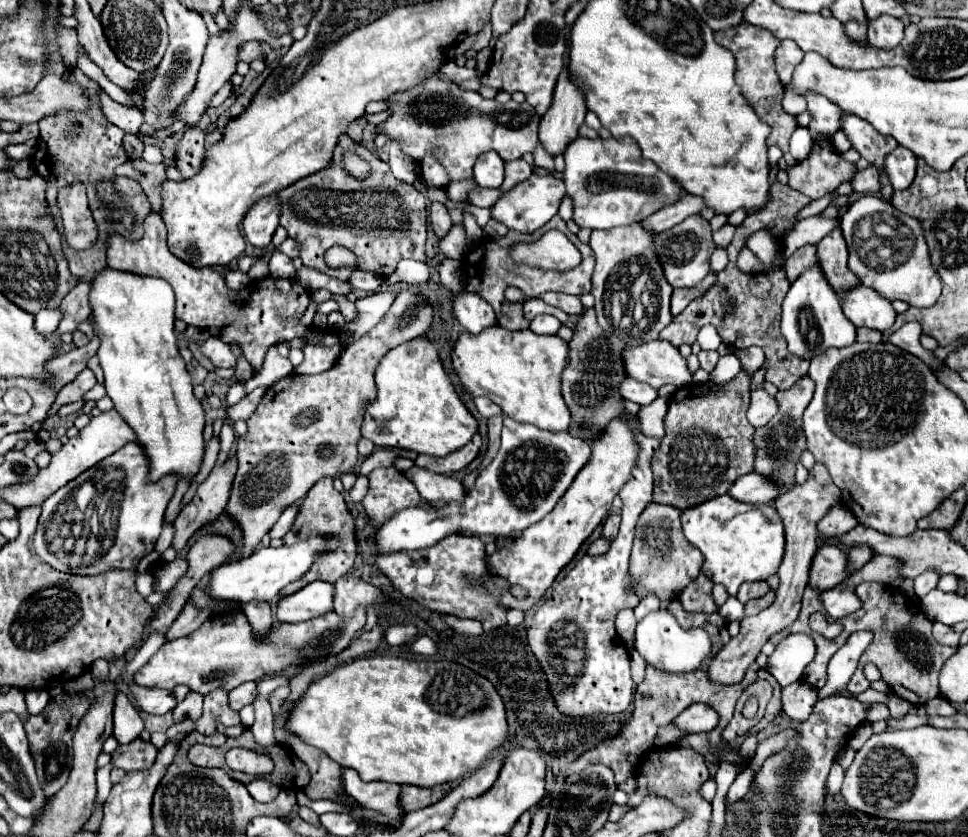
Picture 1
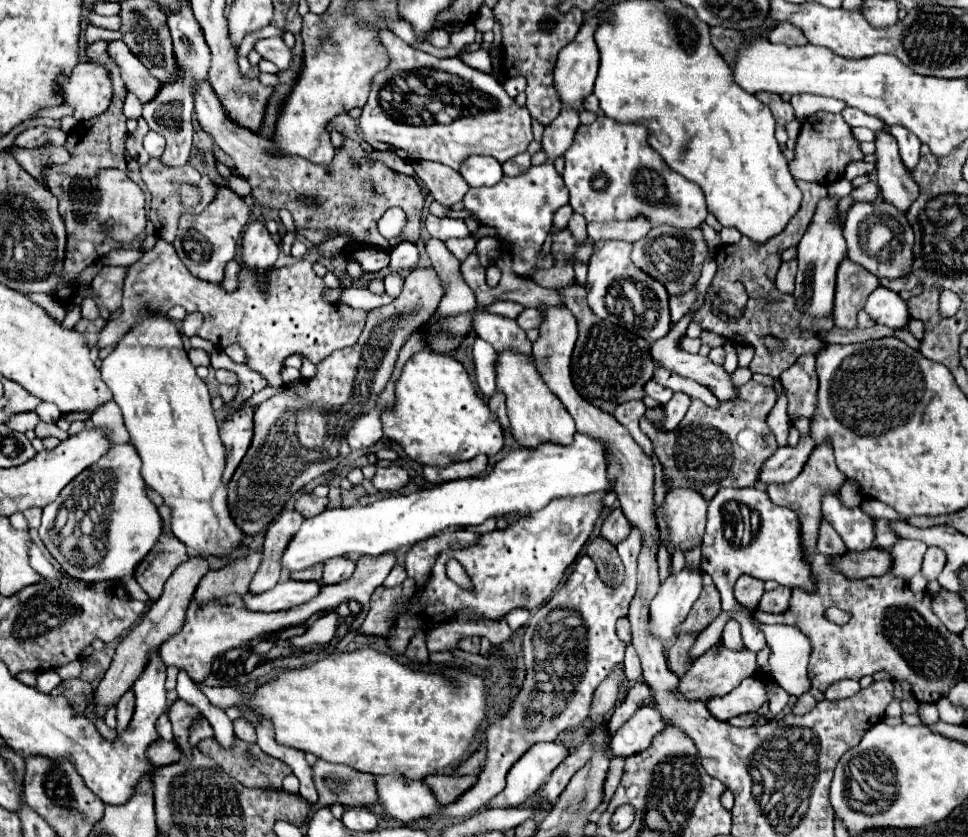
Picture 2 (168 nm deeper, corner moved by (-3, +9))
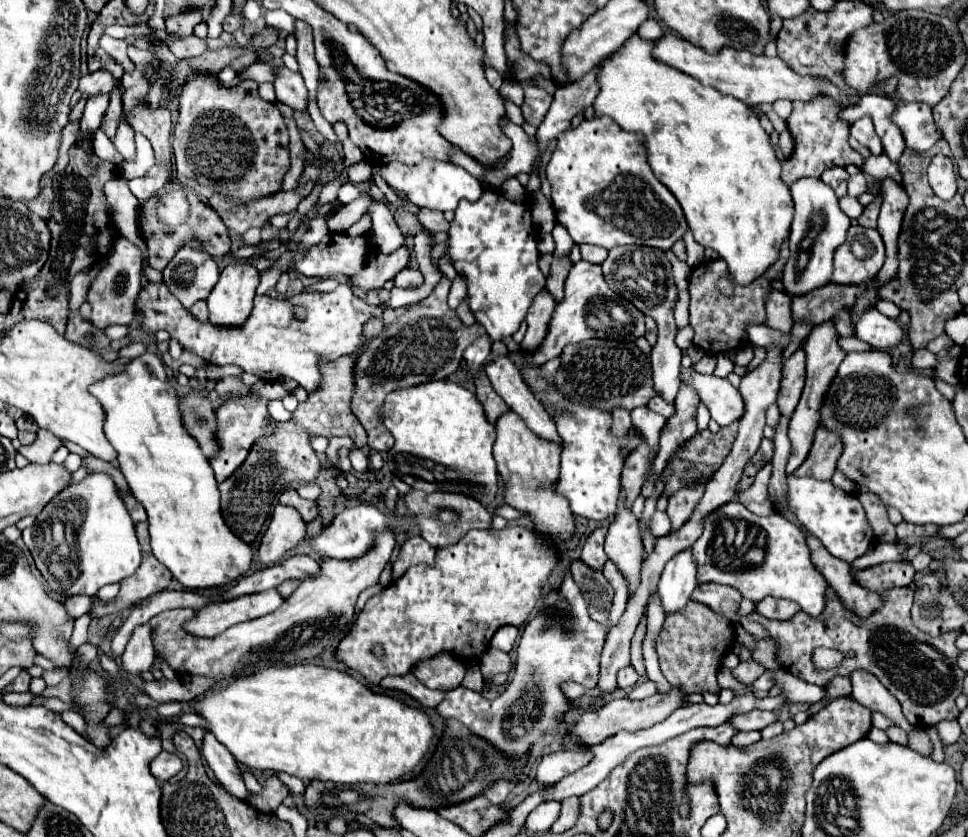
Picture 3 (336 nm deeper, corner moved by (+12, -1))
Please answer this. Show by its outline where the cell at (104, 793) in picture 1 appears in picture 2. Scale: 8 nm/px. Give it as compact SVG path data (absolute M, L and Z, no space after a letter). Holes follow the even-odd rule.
M128 690L128 692L120 698L120 702L118 702L118 706L116 706L116 720L118 720L118 724L116 724L116 734L124 732L124 728L128 728L132 716L134 716L134 692Z

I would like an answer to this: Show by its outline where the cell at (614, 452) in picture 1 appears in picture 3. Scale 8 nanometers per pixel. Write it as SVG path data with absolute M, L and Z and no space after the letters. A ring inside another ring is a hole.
M507 526L503 530L471 530L465 538L461 538L461 542L437 548L435 562L431 566L411 566L407 574L403 574L397 582L391 582L383 594L375 594L359 612L351 630L337 644L337 660L365 676L371 684L379 684L385 676L407 674L415 664L433 658L439 652L447 652L467 666L479 664L497 628L505 624L521 626L535 610L545 582L557 566L557 558L557 552L549 544L541 542L531 528ZM377 644L383 648L383 656L373 652Z

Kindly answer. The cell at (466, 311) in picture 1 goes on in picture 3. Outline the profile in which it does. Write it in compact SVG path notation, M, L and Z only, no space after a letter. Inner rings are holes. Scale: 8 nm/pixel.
M501 356L495 362L491 362L487 366L487 376L489 376L495 392L505 400L505 404L513 412L517 412L523 418L523 422L529 426L529 430L533 430L533 434L537 434L539 438L543 438L547 442L555 442L563 448L561 436L557 434L551 416L535 400L535 396L531 394L529 386L521 378L519 370L509 360L509 356Z

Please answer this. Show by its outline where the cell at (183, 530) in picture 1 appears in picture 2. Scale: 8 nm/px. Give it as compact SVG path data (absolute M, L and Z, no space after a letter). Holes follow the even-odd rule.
M240 408L238 412L230 414L220 428L220 438L226 450L226 468L222 474L224 484L230 482L234 470L238 468L252 442L252 414L254 408Z

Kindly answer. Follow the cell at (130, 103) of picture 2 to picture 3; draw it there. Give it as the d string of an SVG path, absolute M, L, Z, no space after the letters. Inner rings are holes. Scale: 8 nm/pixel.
M121 122L121 126L117 128L117 134L113 138L113 144L115 144L117 152L123 156L123 160L127 160L127 162L135 160L135 144L133 144L133 128L131 126Z

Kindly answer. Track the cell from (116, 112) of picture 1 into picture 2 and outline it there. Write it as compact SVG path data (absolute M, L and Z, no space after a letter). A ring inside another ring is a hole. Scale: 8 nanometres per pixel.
M143 117L138 118L138 124L140 124L140 130L136 130L134 134L130 134L130 138L126 142L126 148L128 148L128 152L130 152L130 156L134 160L138 160L140 164L144 164L144 162L148 162L148 154L146 154L146 150L142 146L142 138L144 138L150 129Z

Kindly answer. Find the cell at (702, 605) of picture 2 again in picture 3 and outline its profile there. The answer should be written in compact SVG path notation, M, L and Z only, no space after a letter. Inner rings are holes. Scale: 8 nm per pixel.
M687 602L685 610L677 614L667 614L665 624L655 640L655 652L659 656L663 676L671 686L679 688L683 694L721 690L715 674L721 666L721 660L733 650L733 646L733 622L699 602Z

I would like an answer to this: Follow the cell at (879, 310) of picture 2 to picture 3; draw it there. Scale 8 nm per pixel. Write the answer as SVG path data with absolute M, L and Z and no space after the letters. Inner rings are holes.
M869 310L857 322L857 338L867 342L873 350L889 350L901 342L903 328L897 320Z

